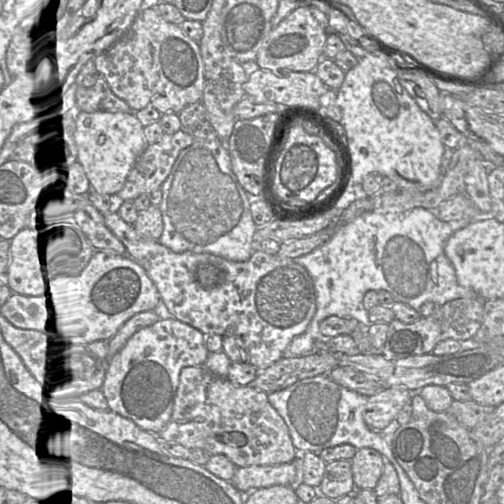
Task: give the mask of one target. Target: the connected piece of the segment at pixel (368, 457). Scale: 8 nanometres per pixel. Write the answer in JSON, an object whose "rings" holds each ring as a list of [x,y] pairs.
{"rings":[[[373,448],[358,449],[350,460],[355,491],[374,490],[385,464],[384,457]]]}

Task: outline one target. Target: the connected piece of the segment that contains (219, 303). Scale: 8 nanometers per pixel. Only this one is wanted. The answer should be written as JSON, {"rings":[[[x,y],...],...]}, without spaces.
{"rings":[[[110,212],[104,215],[104,222],[106,227],[124,245],[126,249],[126,254],[129,255],[135,261],[137,261],[143,267],[146,274],[155,286],[160,301],[165,305],[167,314],[176,320],[184,322],[198,329],[203,334],[217,334],[221,336],[222,351],[225,352],[225,354],[229,357],[231,362],[251,364],[257,368],[258,372],[266,369],[286,354],[287,346],[290,344],[292,339],[295,336],[302,334],[307,329],[310,321],[312,320],[315,314],[316,291],[314,283],[307,270],[298,263],[296,263],[293,259],[281,258],[276,254],[270,255],[259,249],[256,249],[251,255],[251,257],[244,262],[232,262],[210,253],[175,253],[167,247],[160,244],[159,241],[146,240],[139,236],[134,230],[133,226],[124,222],[123,219],[121,219],[121,217],[116,212]]]}

